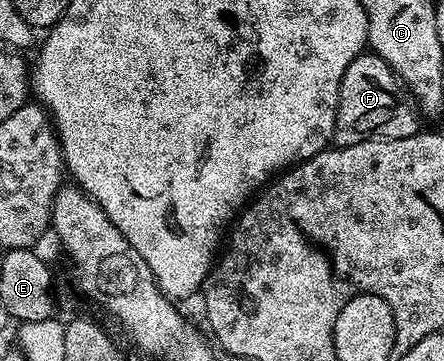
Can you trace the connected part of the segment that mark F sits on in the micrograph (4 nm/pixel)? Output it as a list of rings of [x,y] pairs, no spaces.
[[[363,52],[348,64],[348,72],[344,72],[344,80],[340,80],[340,100],[336,112],[333,141],[340,146],[351,146],[367,142],[369,138],[403,138],[419,133],[418,118],[420,111],[412,101],[407,89],[398,81],[398,75],[379,54]]]

